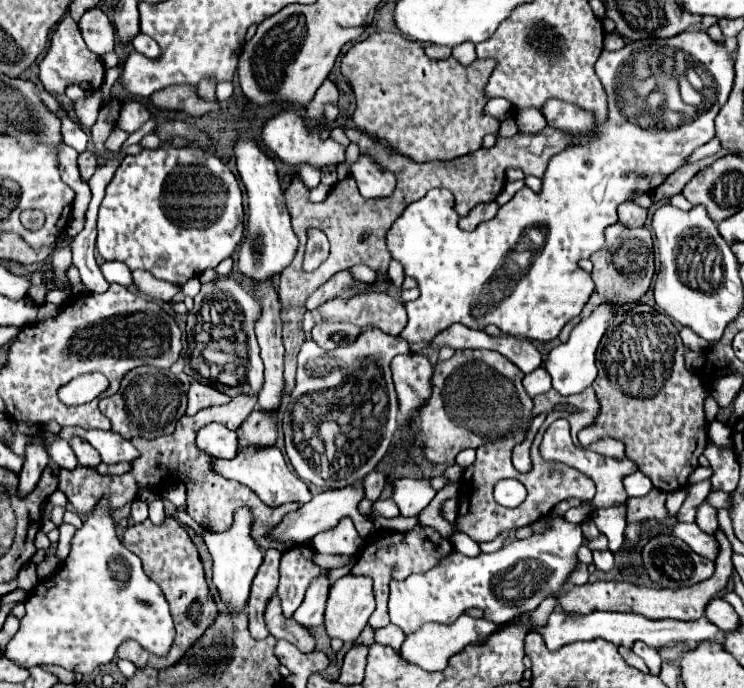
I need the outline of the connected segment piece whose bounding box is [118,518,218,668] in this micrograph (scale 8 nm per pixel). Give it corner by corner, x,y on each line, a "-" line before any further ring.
166,518
160,526
152,524
150,520
144,520
142,524
134,524
132,528
126,528
122,536
122,544
142,560
142,568
146,576
162,588
174,618
176,640
172,644
170,654
164,658
154,656
138,648
136,641
128,640
118,648
118,658
134,662
136,668
170,668
170,664
178,664
178,660
182,660
182,656
186,654
186,650
190,650
194,640
198,640
206,632
206,628
210,628
210,624
214,624
214,620
218,618
216,602
212,600
208,584
204,580
202,560
188,532
182,528
182,524
176,518

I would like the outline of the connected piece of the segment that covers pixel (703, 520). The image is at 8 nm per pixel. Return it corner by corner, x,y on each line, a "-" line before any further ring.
704,502
700,508
698,508
698,516
696,516
696,524
704,530
704,532
708,532
708,534
716,534
716,530
718,530
718,520
716,520
716,510
708,504
708,502

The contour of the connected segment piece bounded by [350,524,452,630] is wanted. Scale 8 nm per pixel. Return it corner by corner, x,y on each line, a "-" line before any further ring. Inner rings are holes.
416,524
408,532
384,530
384,532
378,532
372,538
366,540
366,546
358,554
358,560
352,566
350,574
352,576
370,576
374,580
376,610
374,610
374,614
368,620
368,624
374,630
390,624
390,620
388,620
388,582
391,579
405,580
411,574
428,572
434,566
438,566
452,552
450,540
444,538
444,536
440,536
440,534
438,534
438,538
434,538
434,534
436,534
436,530
424,528
424,526
-
436,542
440,542
440,544
436,544
-
392,568
396,568
396,570
392,570

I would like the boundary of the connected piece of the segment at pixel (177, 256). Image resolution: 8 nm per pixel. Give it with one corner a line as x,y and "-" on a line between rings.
164,146
164,148
156,148
156,150
142,150
136,156
126,156
122,160
122,164
118,166
112,182
106,186
106,196
100,204
100,212
98,212
98,238
96,238
96,248
100,252
100,256
104,260
120,260
124,262
130,270
146,270
150,272
154,278
170,282
170,284
178,284
184,286
190,278
200,276
206,268
216,268
224,258
232,256
232,252
238,248
240,240
244,236
244,208
242,208
242,190
240,184
236,180
236,176
230,172
230,168
224,164
222,158
198,148
198,146
190,146
190,148
172,148
172,146

